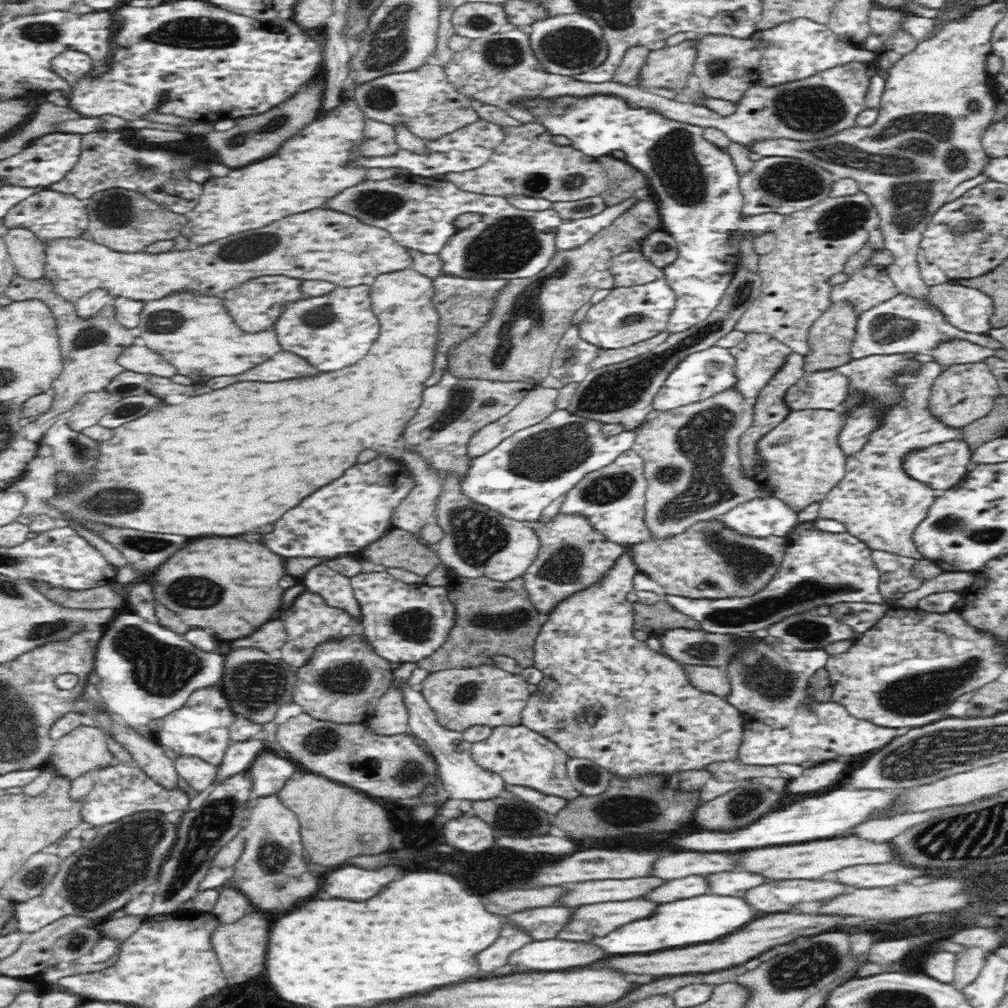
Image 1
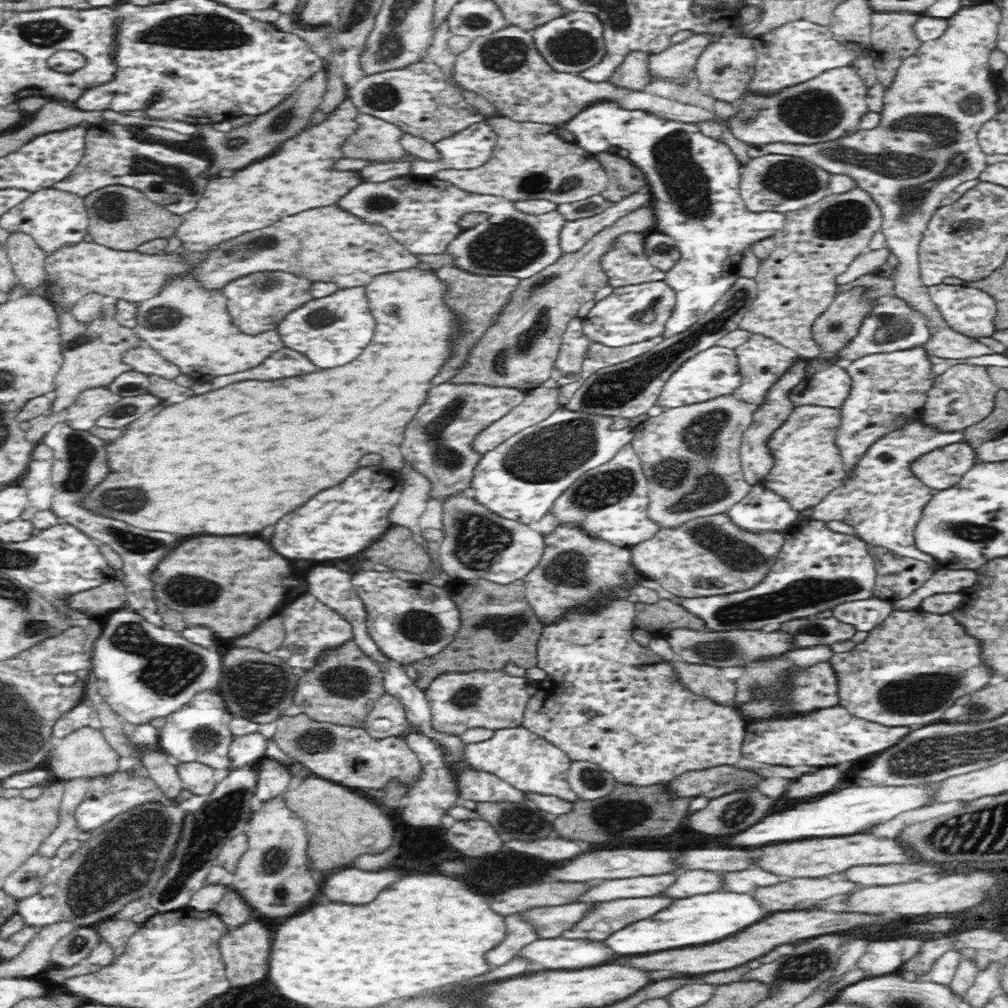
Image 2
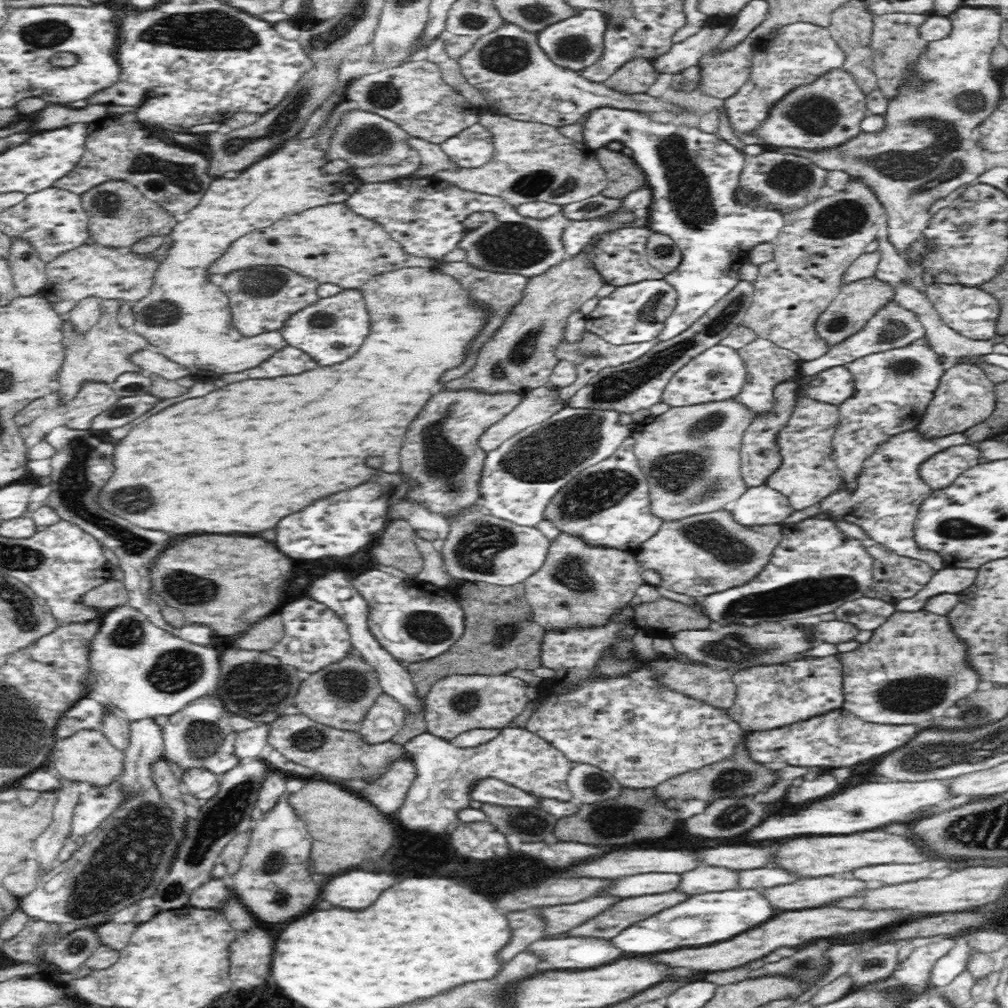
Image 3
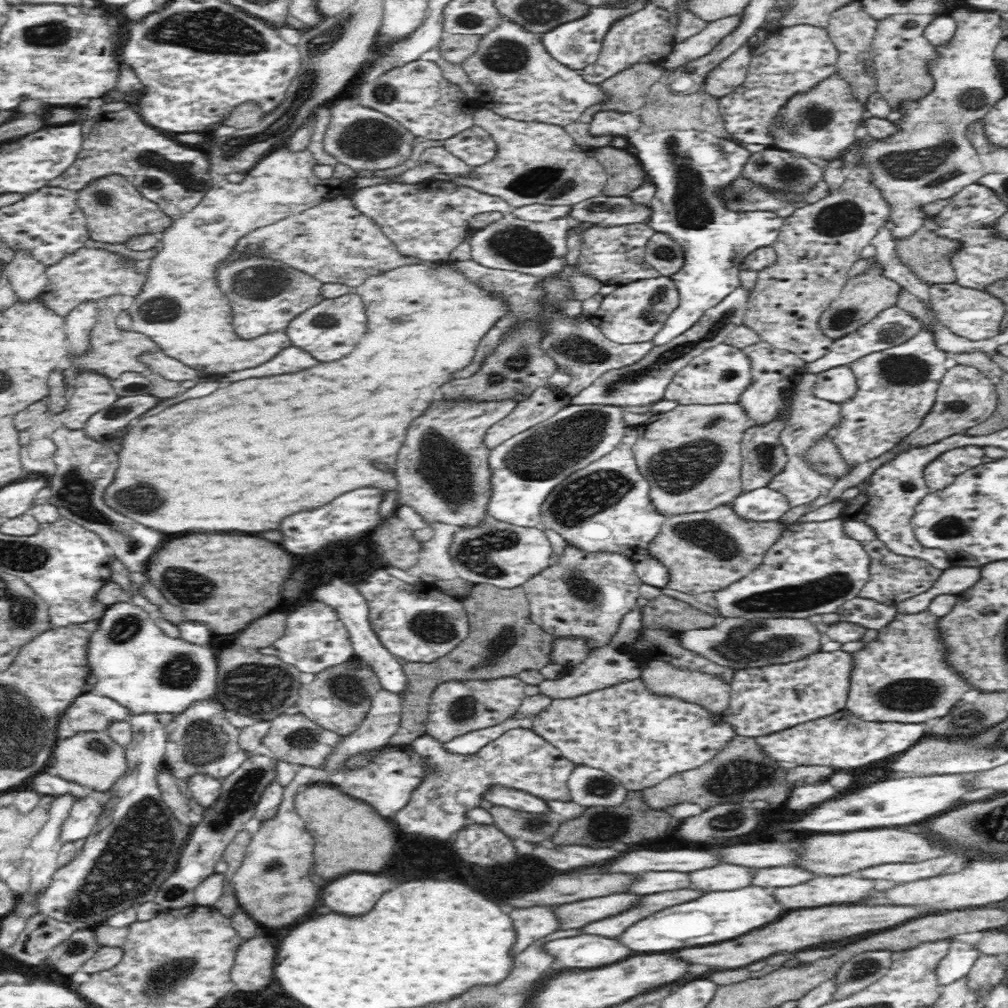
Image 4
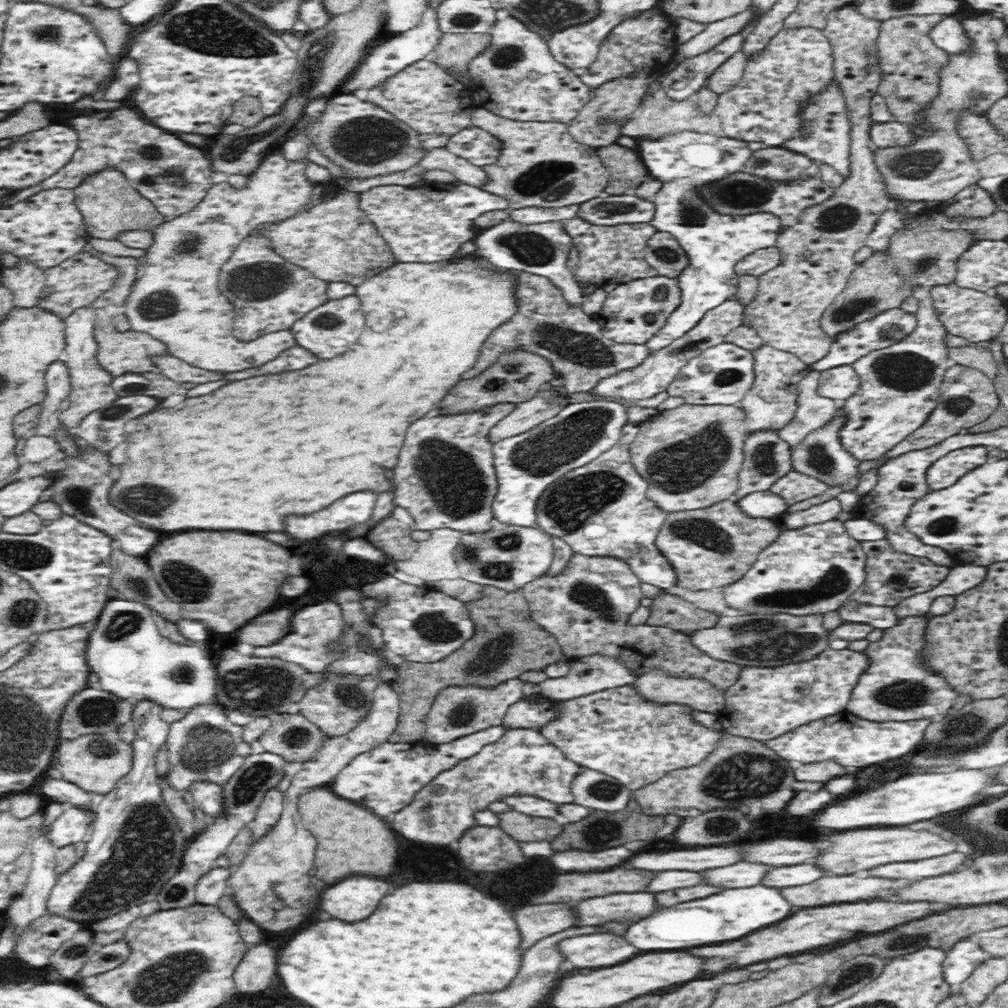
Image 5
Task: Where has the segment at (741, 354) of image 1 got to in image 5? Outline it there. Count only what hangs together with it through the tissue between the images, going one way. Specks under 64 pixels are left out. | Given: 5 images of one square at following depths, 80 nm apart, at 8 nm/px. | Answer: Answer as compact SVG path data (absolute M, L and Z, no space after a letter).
M760 345L751 350L753 356L754 380L744 398L735 405L745 413L748 433L760 429L778 429L794 418L797 397L797 382L807 373L808 366L795 354L778 350L770 345Z

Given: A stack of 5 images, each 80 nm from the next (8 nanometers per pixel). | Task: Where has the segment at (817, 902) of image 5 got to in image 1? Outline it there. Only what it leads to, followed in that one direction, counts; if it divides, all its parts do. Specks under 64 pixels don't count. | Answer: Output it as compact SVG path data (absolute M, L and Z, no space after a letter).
M780 880L760 884L744 894L744 900L752 910L758 912L786 912L800 902L818 902L820 898L834 898L848 892L848 886L820 880Z

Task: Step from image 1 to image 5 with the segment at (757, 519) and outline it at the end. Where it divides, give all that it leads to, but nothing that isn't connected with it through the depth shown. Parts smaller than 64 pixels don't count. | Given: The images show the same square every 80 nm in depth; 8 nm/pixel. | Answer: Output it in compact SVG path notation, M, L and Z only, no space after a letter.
M770 489L745 494L735 501L736 507L750 518L779 518L787 512L788 504Z

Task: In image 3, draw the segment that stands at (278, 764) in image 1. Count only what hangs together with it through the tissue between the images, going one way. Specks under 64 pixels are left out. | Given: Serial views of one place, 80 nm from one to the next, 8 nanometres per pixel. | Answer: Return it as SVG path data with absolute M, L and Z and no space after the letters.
M271 766L268 768L258 789L252 810L249 812L252 818L255 819L260 813L270 810L282 795L288 793L286 790L288 779L286 775L282 775L282 772L273 770Z

